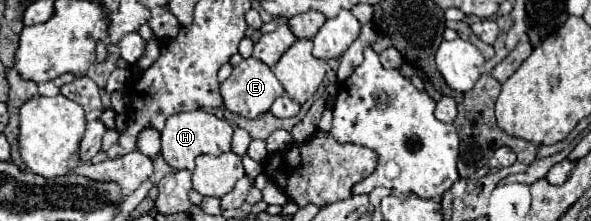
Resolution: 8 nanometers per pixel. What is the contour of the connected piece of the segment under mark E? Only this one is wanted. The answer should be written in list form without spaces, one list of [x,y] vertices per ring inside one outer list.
[[[253,57],[243,59],[233,69],[229,79],[221,83],[221,95],[225,107],[249,119],[267,113],[273,101],[283,93],[285,89],[277,81],[273,71]]]

